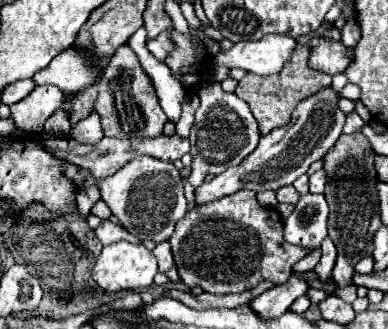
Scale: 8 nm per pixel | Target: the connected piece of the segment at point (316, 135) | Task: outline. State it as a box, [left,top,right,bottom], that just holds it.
[194,88,346,204]

